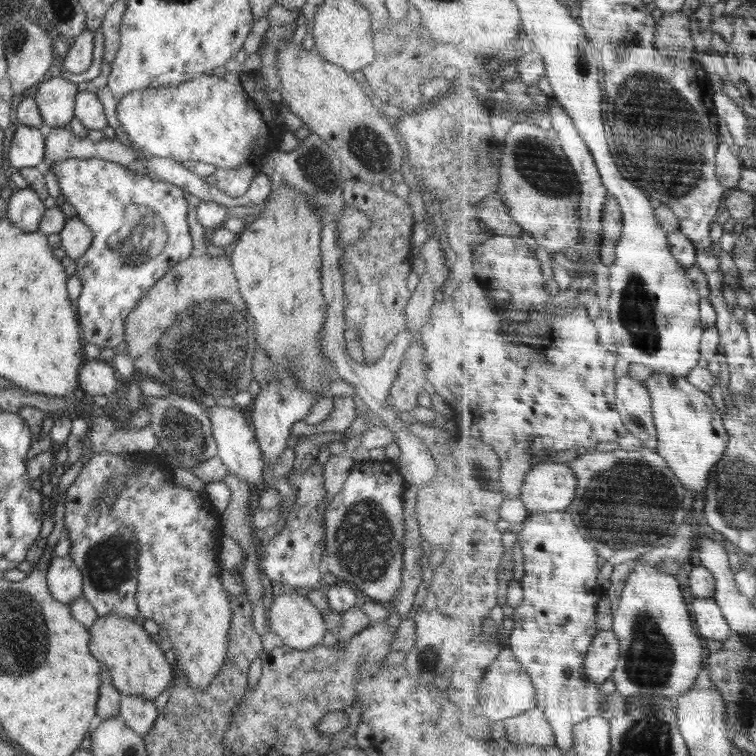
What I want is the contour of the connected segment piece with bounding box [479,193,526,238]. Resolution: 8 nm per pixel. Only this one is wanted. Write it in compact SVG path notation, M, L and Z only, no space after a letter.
M500 193L488 196L486 200L482 200L480 208L482 224L479 232L518 236L518 238L524 236L526 230L516 223L510 208L508 208Z

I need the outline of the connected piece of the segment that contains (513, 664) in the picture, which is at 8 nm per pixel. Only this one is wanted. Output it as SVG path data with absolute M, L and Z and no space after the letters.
M505 645L496 662L488 668L486 676L480 680L479 695L481 696L480 706L484 711L484 717L490 722L501 726L507 719L524 714L534 708L541 708L539 703L538 689L534 683L533 676L526 670L526 665L522 664L514 649L510 645Z

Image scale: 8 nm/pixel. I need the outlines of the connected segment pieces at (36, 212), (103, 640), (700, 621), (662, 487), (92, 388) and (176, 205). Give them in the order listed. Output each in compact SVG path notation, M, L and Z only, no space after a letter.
M29 187L18 189L11 194L7 218L24 232L36 232L46 210L43 200L34 190Z
M106 614L98 615L88 630L90 652L110 672L112 686L118 693L154 701L168 689L173 680L172 666L142 625L118 614Z
M695 597L692 611L698 629L705 638L724 642L734 635L734 630L724 615L722 605L715 598Z
M648 448L636 451L620 449L614 452L597 452L595 450L591 450L586 455L580 455L576 459L572 460L572 462L568 463L570 463L575 470L577 470L577 476L579 477L579 490L577 492L577 498L568 511L574 515L574 518L577 520L578 528L581 529L584 536L589 537L589 540L596 546L598 553L602 558L606 559L612 565L624 563L633 564L636 562L636 559L640 558L640 556L648 554L648 552L652 552L660 546L670 544L670 547L666 552L667 557L675 559L679 566L689 562L689 556L694 550L693 543L695 542L695 535L698 532L698 527L686 523L686 520L689 519L690 512L692 511L694 496L691 491L687 490L685 485L680 481L680 478L672 472L669 468L669 463L666 459L664 459L664 456L658 453L658 451L652 451Z
M100 359L85 360L78 372L79 392L104 395L115 394L118 376L110 363Z
M68 157L64 160L56 161L52 165L51 170L58 179L58 184L61 188L62 196L66 196L66 202L71 204L78 213L77 218L82 220L88 228L92 231L93 238L88 250L84 252L78 260L76 260L75 274L78 276L82 284L82 292L74 304L74 308L77 313L79 324L82 327L82 338L84 343L90 343L98 346L98 348L115 348L119 344L124 342L124 320L126 316L136 308L136 304L140 302L140 298L144 298L150 288L158 282L171 268L174 268L178 262L186 260L192 254L192 236L190 235L190 228L188 227L188 202L184 197L185 191L174 184L168 182L162 182L160 180L150 180L148 177L136 174L128 168L120 166L114 162L108 162L108 160L100 160L100 158L81 159L76 157Z

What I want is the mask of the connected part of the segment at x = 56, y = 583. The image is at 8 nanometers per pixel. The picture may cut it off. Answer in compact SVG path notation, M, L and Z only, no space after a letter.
M53 556L46 572L48 588L58 602L68 605L83 594L82 573L69 557Z

